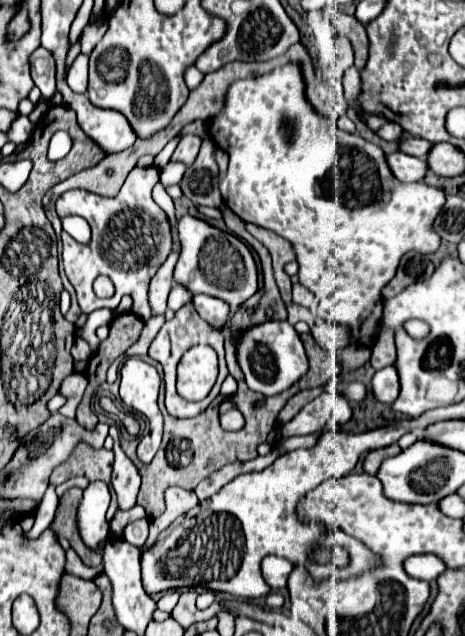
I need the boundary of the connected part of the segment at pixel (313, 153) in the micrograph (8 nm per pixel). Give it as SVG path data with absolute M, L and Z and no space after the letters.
M298 62L278 66L278 68L270 70L268 74L262 74L262 76L256 76L256 78L236 80L228 88L222 110L212 120L208 120L208 134L214 140L214 144L230 156L228 172L222 180L222 198L228 204L228 208L234 210L244 222L252 222L256 226L268 228L268 230L276 232L278 236L282 236L284 240L288 240L292 250L294 250L296 262L300 266L300 270L298 270L300 284L306 286L318 300L316 314L324 320L332 320L332 322L348 326L352 342L368 346L374 340L376 328L380 326L380 316L382 316L382 296L380 296L380 292L386 286L386 282L396 274L396 268L400 264L402 254L406 254L408 250L418 250L418 252L430 254L440 246L440 236L432 230L432 220L438 216L440 208L444 206L444 200L446 200L444 192L434 188L434 186L426 186L424 182L406 184L406 182L396 180L392 176L392 172L388 172L384 152L376 144L366 142L358 134L350 134L350 132L344 132L344 130L332 130L330 132L330 126L326 126L324 116L320 116L306 98L306 86L304 86L304 78L302 78L302 70L300 70Z

